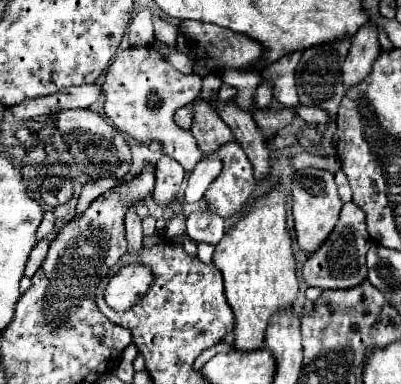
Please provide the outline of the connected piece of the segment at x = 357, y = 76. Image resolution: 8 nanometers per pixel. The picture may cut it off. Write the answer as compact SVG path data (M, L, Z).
M367 24L351 40L349 54L343 62L343 86L345 86L345 90L349 90L351 86L357 86L361 80L365 80L369 76L379 52L381 52L381 46L377 40L377 26Z

